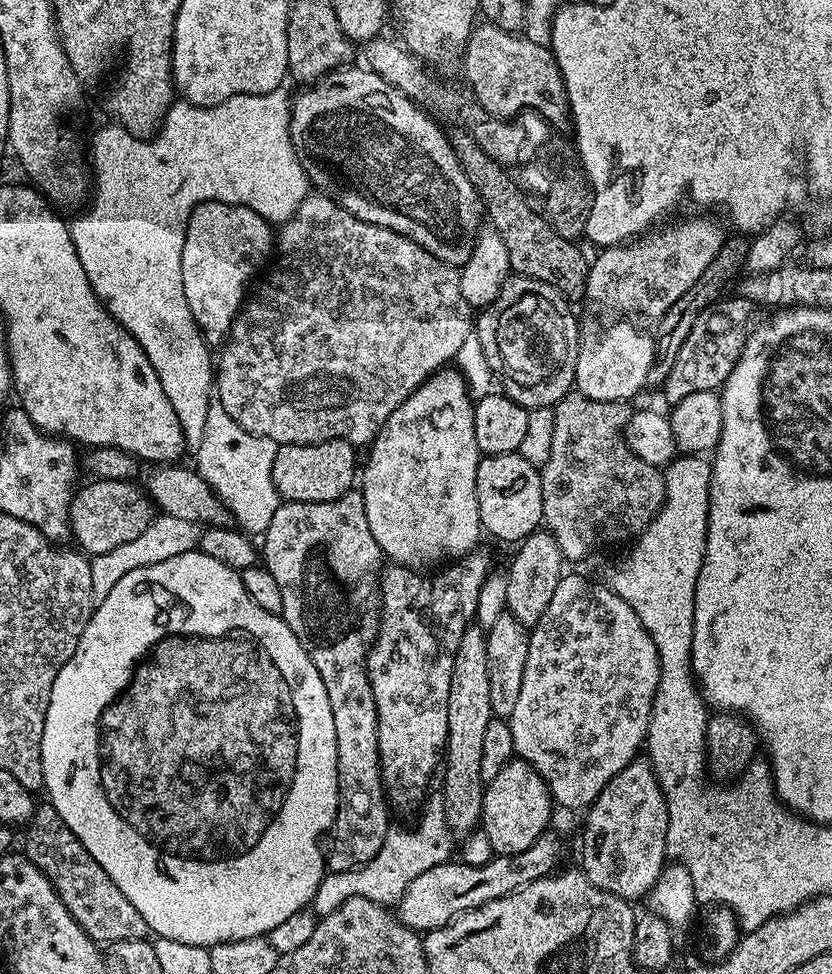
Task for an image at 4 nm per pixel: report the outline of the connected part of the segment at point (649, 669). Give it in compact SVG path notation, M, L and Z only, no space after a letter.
M564 574L558 582L558 588L554 591L554 596L550 600L550 604L546 607L546 612L542 614L541 620L535 624L535 627L531 629L528 637L528 653L526 654L526 670L522 673L522 690L518 693L518 703L514 706L514 714L510 717L510 723L512 725L512 733L514 734L514 746L516 747L515 755L519 759L526 761L530 767L537 772L548 786L549 792L552 794L552 799L557 805L560 804L564 808L581 808L581 810L587 809L598 798L598 794L605 786L610 782L610 778L614 778L623 770L623 768L629 764L631 760L637 759L639 750L641 751L642 745L645 743L648 734L648 723L652 717L652 703L656 698L656 691L658 690L658 682L660 681L660 659L658 658L658 650L654 646L654 642L650 638L650 634L642 626L642 622L638 618L638 614L634 614L634 610L630 610L630 606L622 598L618 598L618 594L614 594L611 588L605 586L603 583L595 584L592 580L587 580L584 576L570 576L570 574Z

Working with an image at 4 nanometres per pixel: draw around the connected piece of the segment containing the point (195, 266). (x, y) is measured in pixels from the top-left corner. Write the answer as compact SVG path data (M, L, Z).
M207 200L192 212L180 245L182 286L190 314L205 344L223 345L249 291L248 279L252 276L252 264L260 264L264 259L267 261L273 250L273 225L246 206Z

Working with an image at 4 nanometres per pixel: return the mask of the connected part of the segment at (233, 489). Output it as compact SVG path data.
M213 398L206 410L206 430L202 432L202 446L194 450L195 471L203 476L213 493L222 501L223 507L232 511L235 523L247 533L262 534L270 526L282 498L276 493L272 471L274 454L278 445L270 438L250 434L222 406L219 398Z

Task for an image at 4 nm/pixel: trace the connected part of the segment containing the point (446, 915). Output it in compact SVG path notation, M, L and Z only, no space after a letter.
M546 830L534 843L517 856L493 855L486 866L470 866L463 862L445 862L418 874L406 886L398 901L398 919L418 933L432 932L455 916L474 910L494 898L502 898L517 892L525 884L532 884L553 871L552 859L560 848L560 836L553 830Z

